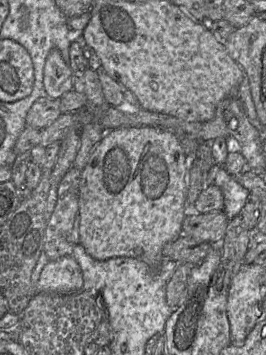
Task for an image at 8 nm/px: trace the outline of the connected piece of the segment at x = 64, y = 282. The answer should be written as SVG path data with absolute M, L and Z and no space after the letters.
M72 256L48 261L37 283L38 292L75 293L83 288L83 275Z

